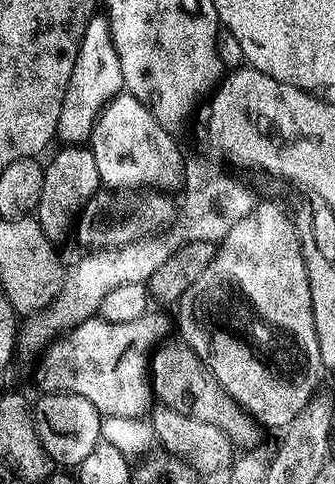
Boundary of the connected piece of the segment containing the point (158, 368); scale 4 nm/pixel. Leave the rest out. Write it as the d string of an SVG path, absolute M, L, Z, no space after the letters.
M184 343L176 344L162 346L152 360L151 391L156 400L164 408L179 411L179 415L194 417L203 423L211 423L211 427L219 427L219 431L231 438L234 446L255 444L262 432L258 422L217 382L200 355Z

